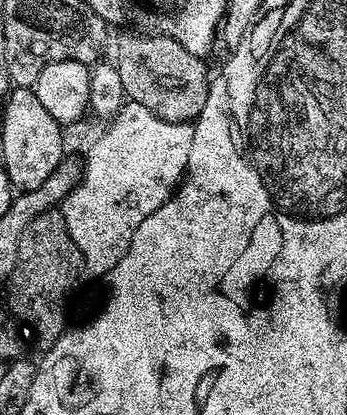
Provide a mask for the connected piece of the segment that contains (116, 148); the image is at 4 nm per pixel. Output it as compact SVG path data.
M133 100L121 104L115 119L120 120L120 125L110 125L109 133L102 133L93 142L92 149L88 152L88 161L83 161L80 180L60 204L70 238L74 238L74 246L78 246L79 252L84 255L85 269L100 278L107 277L114 266L118 266L138 226L142 226L142 222L146 222L146 218L150 218L150 214L154 214L158 206L162 206L173 196L188 171L190 142L194 142L191 123L168 122Z

